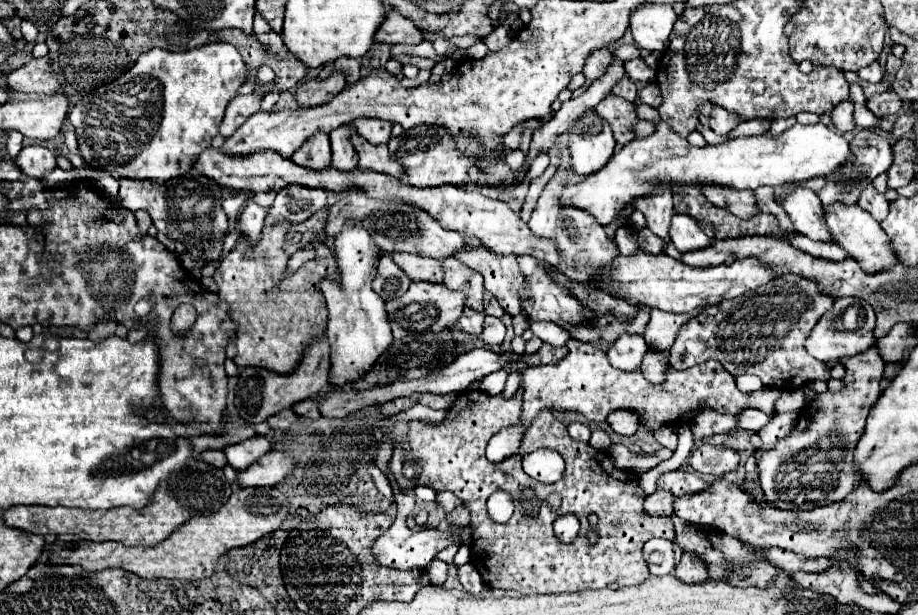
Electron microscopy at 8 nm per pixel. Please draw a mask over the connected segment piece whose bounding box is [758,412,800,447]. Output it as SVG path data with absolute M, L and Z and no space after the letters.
M787 412L784 415L776 415L766 427L762 427L758 431L760 439L762 439L762 445L764 447L774 447L782 437L786 437L792 427L798 422L798 412Z

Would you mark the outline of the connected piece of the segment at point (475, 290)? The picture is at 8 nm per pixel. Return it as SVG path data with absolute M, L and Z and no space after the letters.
M454 257L444 259L442 269L444 269L444 285L452 291L464 291L466 293L466 307L470 307L478 313L484 313L482 275L468 269L464 263L460 263Z

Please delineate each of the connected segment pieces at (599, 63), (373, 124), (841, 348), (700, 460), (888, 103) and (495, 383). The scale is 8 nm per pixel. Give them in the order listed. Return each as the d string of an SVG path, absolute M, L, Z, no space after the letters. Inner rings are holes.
M608 49L594 51L594 55L590 55L590 59L586 61L582 73L584 73L586 79L596 81L596 79L600 79L600 77L606 73L606 69L608 69L610 63L612 63L612 55L610 55Z
M356 119L354 129L368 143L374 143L374 145L388 145L388 141L392 139L392 135L390 135L392 123L382 121L382 119Z
M844 297L844 299L836 299L834 307L830 311L826 311L826 315L822 315L822 319L816 323L816 327L810 331L808 339L806 339L806 351L818 359L818 361L828 361L828 359L840 359L844 355L854 355L854 353L862 353L868 347L874 345L874 323L876 323L876 315L874 309L866 303L860 301L856 297ZM852 307L852 313L856 315L856 325L852 331L848 331L844 327L844 313L846 309Z
M700 445L690 455L690 467L700 473L710 473L722 477L730 471L736 471L740 465L740 453L730 447L714 447L714 445Z
M888 87L884 93L868 99L866 107L880 119L884 115L896 115L902 107L902 99L898 99L898 95L894 95L894 89Z
M504 369L486 375L486 377L484 377L484 383L480 383L480 391L488 393L488 395L494 395L494 393L498 395L498 393L502 393L502 389L504 389L504 385L506 385L506 377L508 377L508 373L506 373Z

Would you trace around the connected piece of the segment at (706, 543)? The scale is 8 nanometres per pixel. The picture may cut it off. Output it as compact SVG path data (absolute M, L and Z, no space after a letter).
M672 515L674 527L676 527L676 537L674 543L684 551L698 555L706 567L708 567L708 579L726 579L726 583L734 583L734 587L758 587L766 589L768 583L774 581L774 575L778 575L778 567L762 559L762 549L752 547L746 543L740 543L734 537L728 537L722 531L716 529L704 529L704 527L694 527L692 523L686 523L684 519L678 519Z

